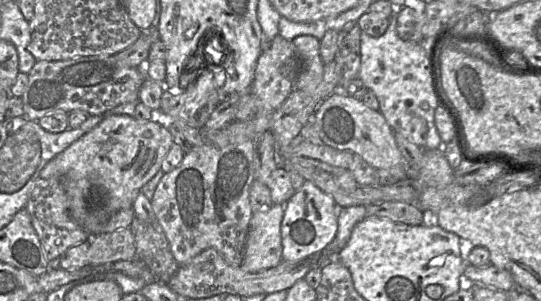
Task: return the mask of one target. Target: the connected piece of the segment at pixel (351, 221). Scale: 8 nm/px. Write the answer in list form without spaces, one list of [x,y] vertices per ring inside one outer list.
[[[363,205],[341,207],[338,215],[338,231],[334,240],[313,259],[327,259],[329,254],[339,253],[347,244],[353,228],[367,217],[366,207]]]

